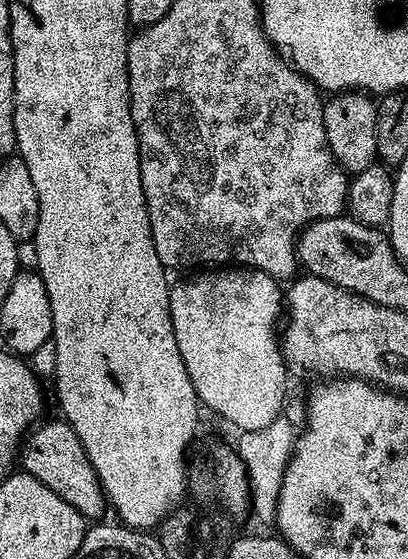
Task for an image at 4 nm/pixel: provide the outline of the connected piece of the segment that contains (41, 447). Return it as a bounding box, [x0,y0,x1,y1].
[20,418,108,518]

